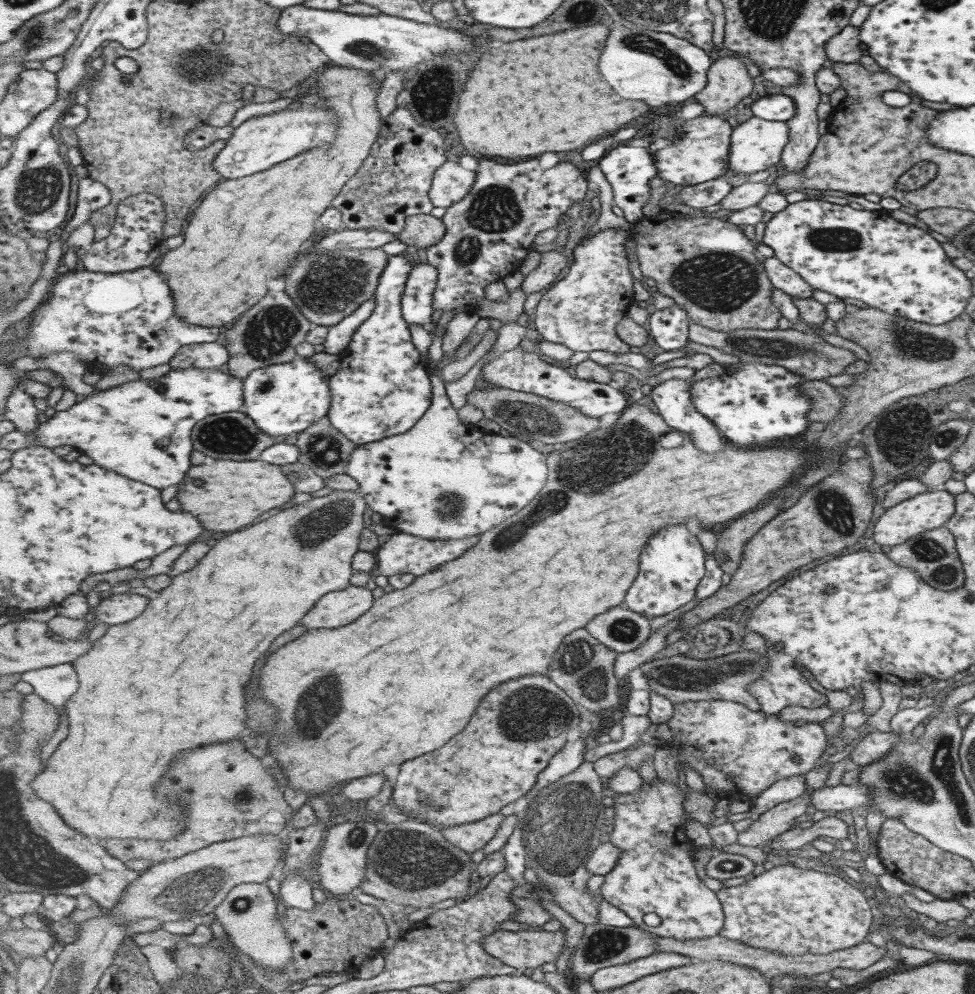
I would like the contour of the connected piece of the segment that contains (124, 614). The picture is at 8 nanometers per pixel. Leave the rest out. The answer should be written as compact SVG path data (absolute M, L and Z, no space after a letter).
M106 594L92 612L96 616L95 622L115 626L137 619L149 603L147 596L139 596L139 594Z

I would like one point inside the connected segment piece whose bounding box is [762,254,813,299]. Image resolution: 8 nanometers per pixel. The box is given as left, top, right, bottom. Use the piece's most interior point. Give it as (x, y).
(781, 277)

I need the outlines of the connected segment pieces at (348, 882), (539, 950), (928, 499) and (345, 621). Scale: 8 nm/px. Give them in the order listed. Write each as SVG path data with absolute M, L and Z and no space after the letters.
M360 821L340 823L326 831L326 840L322 851L319 852L319 867L317 872L320 875L321 886L337 896L347 896L353 894L355 890L360 890L362 882L366 879L367 861L369 848L375 841L379 825L376 822Z
M501 930L482 940L488 953L515 969L539 968L545 962L554 963L565 946L563 932L509 932Z
M937 488L916 494L911 498L906 498L901 502L884 509L883 513L873 524L873 540L883 549L901 544L912 536L921 534L934 528L943 527L951 518L955 510L955 497L944 488Z
M351 585L319 599L317 606L307 612L301 624L306 630L347 626L365 615L375 601L375 591Z

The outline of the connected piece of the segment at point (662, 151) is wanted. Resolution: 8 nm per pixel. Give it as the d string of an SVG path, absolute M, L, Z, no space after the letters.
M674 113L656 116L646 124L646 134L656 136L648 146L658 176L672 188L693 186L720 177L728 170L727 153L731 126L717 116L699 115L692 119L677 118Z

